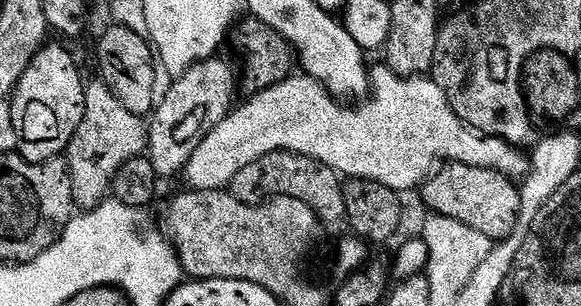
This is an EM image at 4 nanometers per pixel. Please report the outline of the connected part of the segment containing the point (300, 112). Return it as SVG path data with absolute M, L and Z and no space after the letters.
M384 62L371 69L370 95L355 106L341 102L326 91L319 80L307 74L290 75L274 86L259 89L255 94L257 96L250 97L241 108L233 107L225 120L206 133L204 140L194 150L182 171L183 178L188 179L189 189L198 192L227 189L234 174L238 174L242 166L250 166L250 162L271 152L297 152L330 166L341 177L372 180L401 194L407 194L411 188L419 189L441 162L478 166L500 172L509 178L523 178L530 171L527 151L517 145L507 144L497 136L484 136L481 132L475 132L469 124L462 122L462 118L458 118L458 114L454 114L444 91L427 75L399 76L391 72Z

